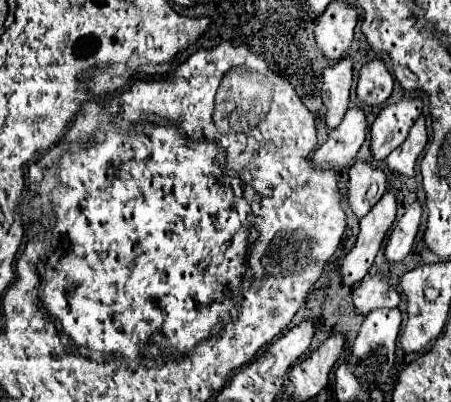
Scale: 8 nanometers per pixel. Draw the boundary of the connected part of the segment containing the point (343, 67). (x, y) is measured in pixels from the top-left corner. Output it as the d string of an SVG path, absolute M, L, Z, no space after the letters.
M342 57L336 61L332 67L328 67L324 75L324 85L322 85L322 99L326 107L326 123L328 127L336 127L350 101L350 87L352 87L352 77L354 77L354 61L350 57Z

